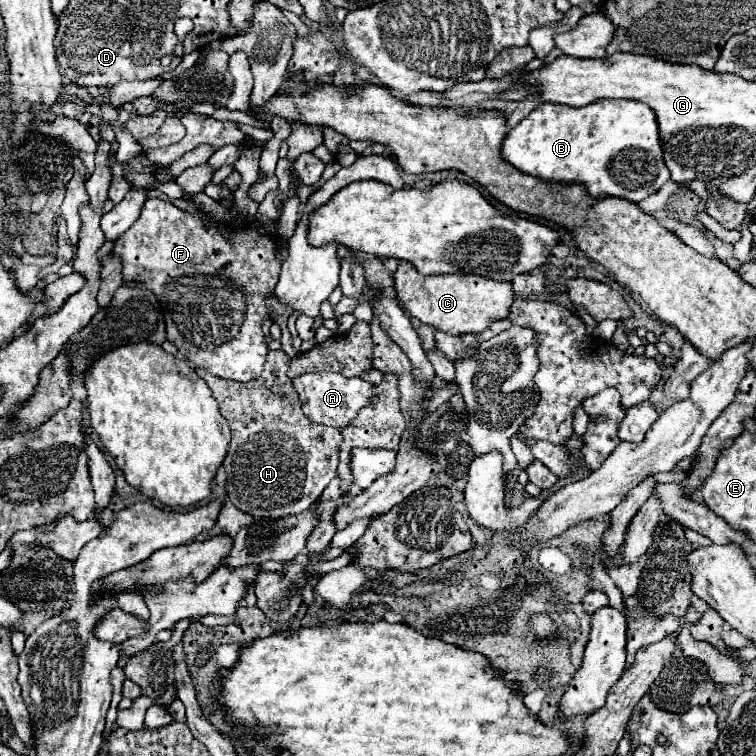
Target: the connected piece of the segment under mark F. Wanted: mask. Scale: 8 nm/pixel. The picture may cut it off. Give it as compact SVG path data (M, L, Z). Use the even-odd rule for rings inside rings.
M149 198L143 204L139 220L123 236L119 236L115 240L113 252L117 256L121 256L121 260L123 260L125 282L127 284L137 284L141 288L147 288L159 298L159 302L163 306L163 314L165 314L165 324L167 324L167 340L173 342L177 346L177 350L189 362L193 362L197 368L209 370L211 374L215 374L219 378L229 378L229 380L237 380L237 382L247 382L247 380L253 380L253 378L257 378L261 374L263 364L265 364L265 356L267 356L267 344L265 344L263 334L261 334L261 324L263 324L263 320L269 318L269 310L265 306L265 298L273 294L273 288L277 284L277 276L279 276L279 270L281 270L281 262L279 262L279 256L277 256L279 242L273 236L269 236L269 234L267 236L259 236L257 230L251 230L251 232L239 230L239 232L233 232L231 240L225 240L223 234L219 234L217 228L203 226L203 222L197 216L191 216L191 214L175 208L171 202L165 202L165 200L159 200L159 198Z

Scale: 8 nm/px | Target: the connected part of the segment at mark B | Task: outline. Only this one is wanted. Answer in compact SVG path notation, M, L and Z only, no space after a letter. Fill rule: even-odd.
M599 100L583 108L539 104L509 130L501 156L519 172L545 182L581 184L591 198L623 198L641 202L671 176L663 162L659 128L651 108L635 100Z

